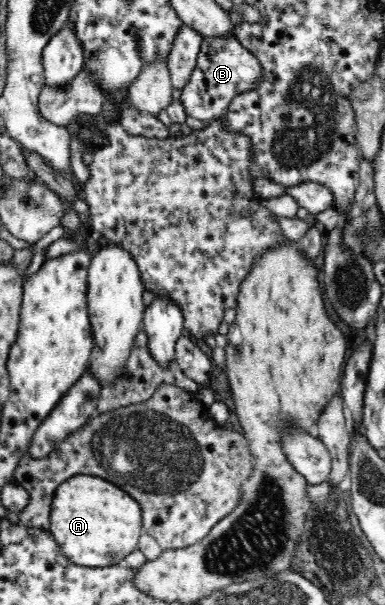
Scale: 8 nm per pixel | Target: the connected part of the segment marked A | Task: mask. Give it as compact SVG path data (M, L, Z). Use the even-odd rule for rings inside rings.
M74 475L55 488L50 505L50 526L61 552L80 566L109 567L127 557L142 533L140 505L116 484L93 475Z

